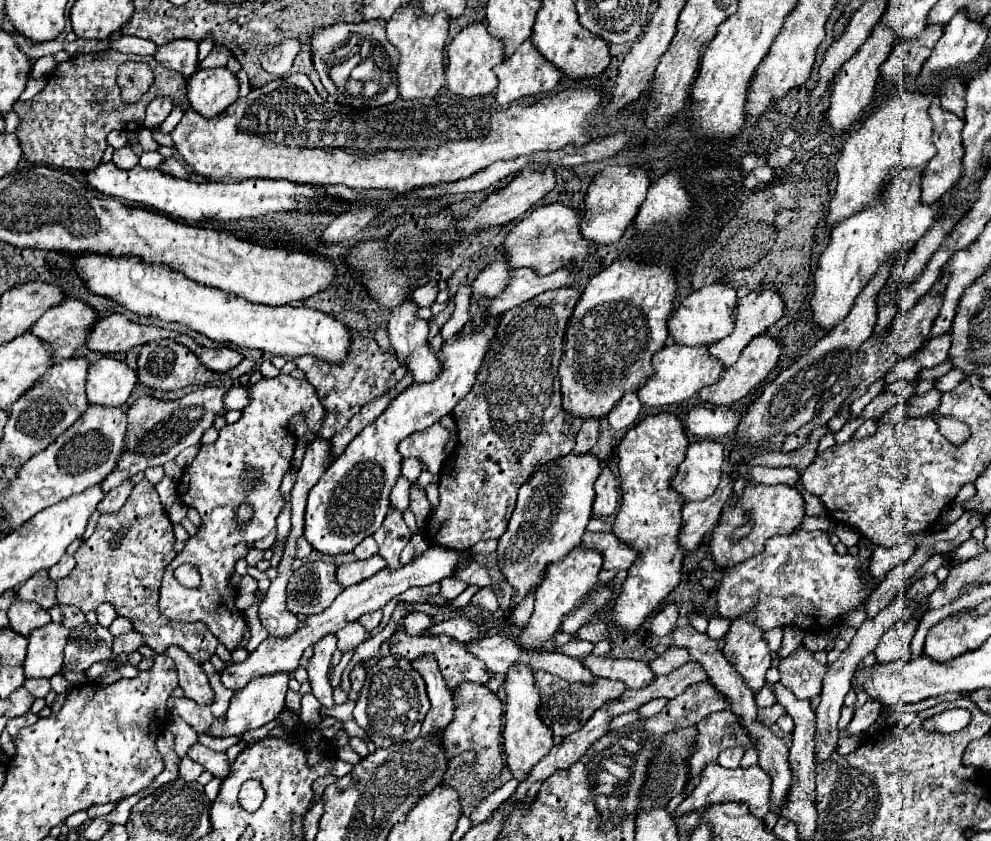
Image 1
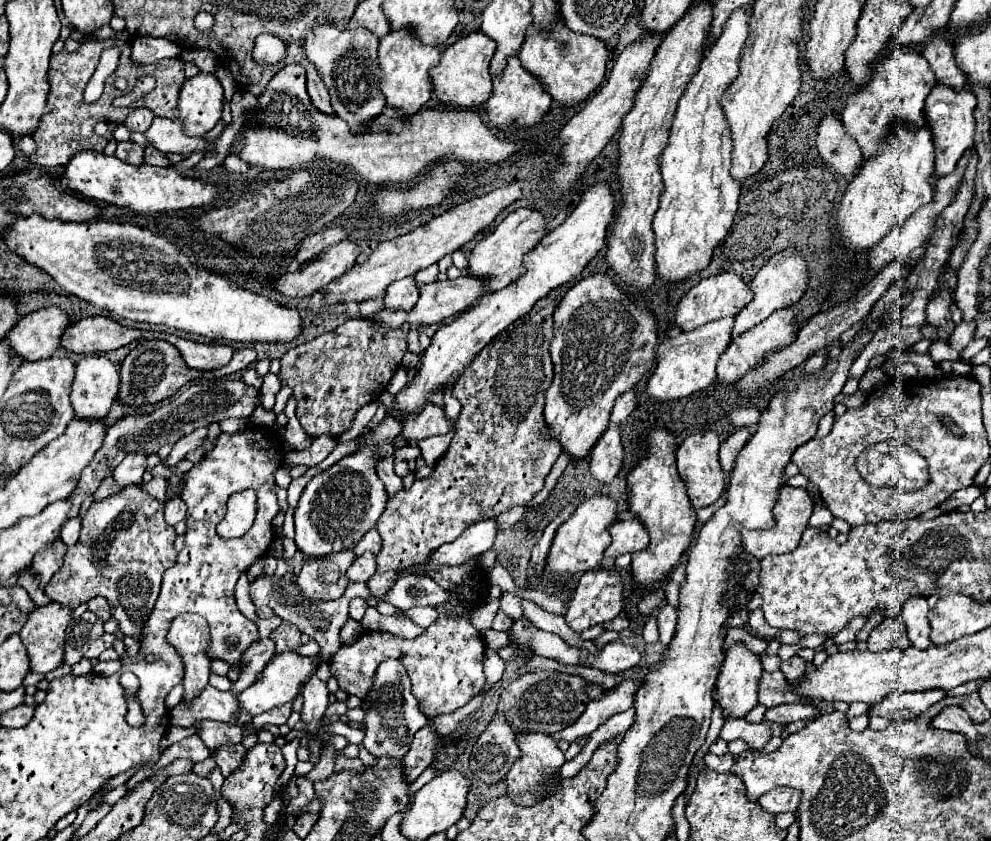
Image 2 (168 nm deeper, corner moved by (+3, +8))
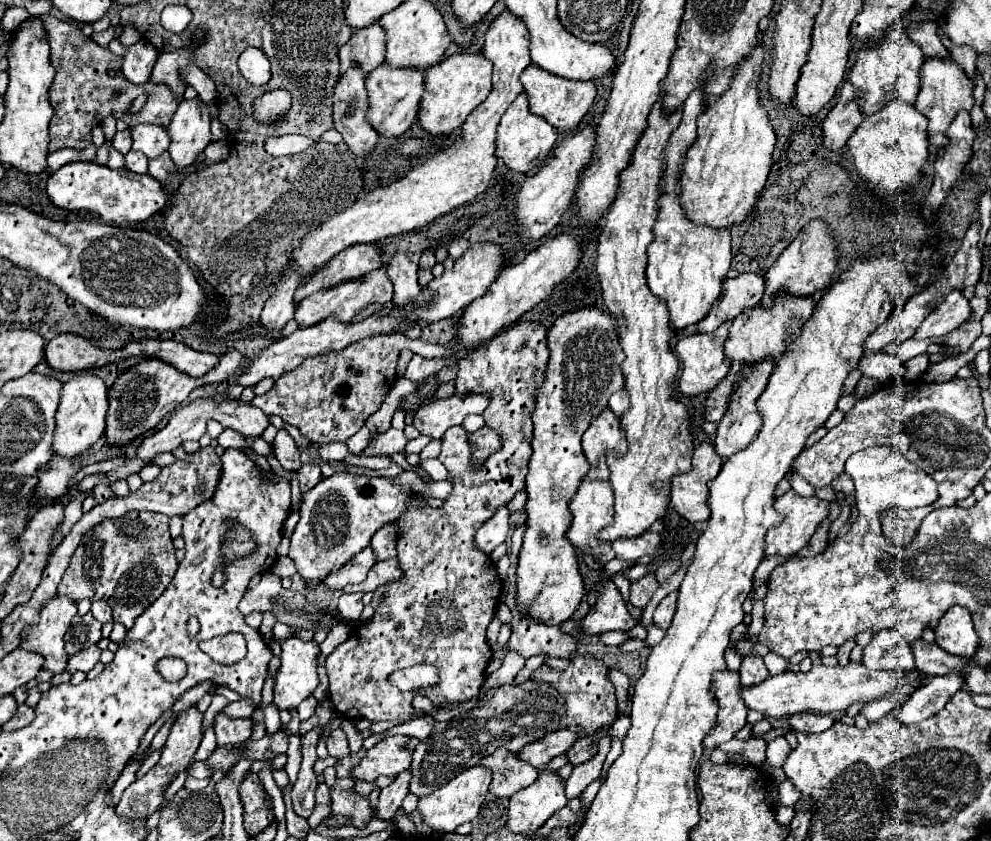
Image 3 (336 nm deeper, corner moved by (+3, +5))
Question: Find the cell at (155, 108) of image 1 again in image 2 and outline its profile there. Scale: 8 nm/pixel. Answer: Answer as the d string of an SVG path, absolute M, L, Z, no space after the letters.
M136 108L134 112L130 112L128 114L128 118L126 118L126 126L130 128L130 130L138 130L138 132L146 132L146 128L150 128L150 122L154 120L154 114L150 114L152 110L148 110L148 108Z

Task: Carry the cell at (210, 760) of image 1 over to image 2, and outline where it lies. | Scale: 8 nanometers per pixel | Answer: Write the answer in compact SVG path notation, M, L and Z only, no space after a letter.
M222 744L220 748L210 752L210 758L218 764L222 774L230 774L230 770L238 768L238 762L242 762L242 754L246 754L246 748L242 744Z

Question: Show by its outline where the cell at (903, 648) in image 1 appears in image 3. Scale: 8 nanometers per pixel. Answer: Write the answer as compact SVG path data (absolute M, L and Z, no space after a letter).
M896 629L876 633L872 641L864 647L862 665L866 669L886 669L886 671L912 671L914 653L910 645L900 637Z

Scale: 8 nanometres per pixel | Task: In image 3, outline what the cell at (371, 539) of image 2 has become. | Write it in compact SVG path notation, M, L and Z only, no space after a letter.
M384 525L382 529L378 529L370 543L376 559L378 561L392 559L396 555L396 541L398 541L398 533L396 533L394 525Z

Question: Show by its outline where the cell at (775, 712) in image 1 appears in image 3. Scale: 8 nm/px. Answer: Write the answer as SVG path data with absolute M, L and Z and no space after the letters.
M800 713L798 717L788 717L788 721L792 729L804 733L822 733L834 725L834 719L830 719L830 715L822 717L816 713Z

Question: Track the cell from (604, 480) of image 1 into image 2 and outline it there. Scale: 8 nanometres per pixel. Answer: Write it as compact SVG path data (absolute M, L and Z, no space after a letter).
M608 426L608 430L600 436L600 440L592 448L592 460L590 460L590 474L602 482L608 484L622 466L622 440L620 440L620 428Z

